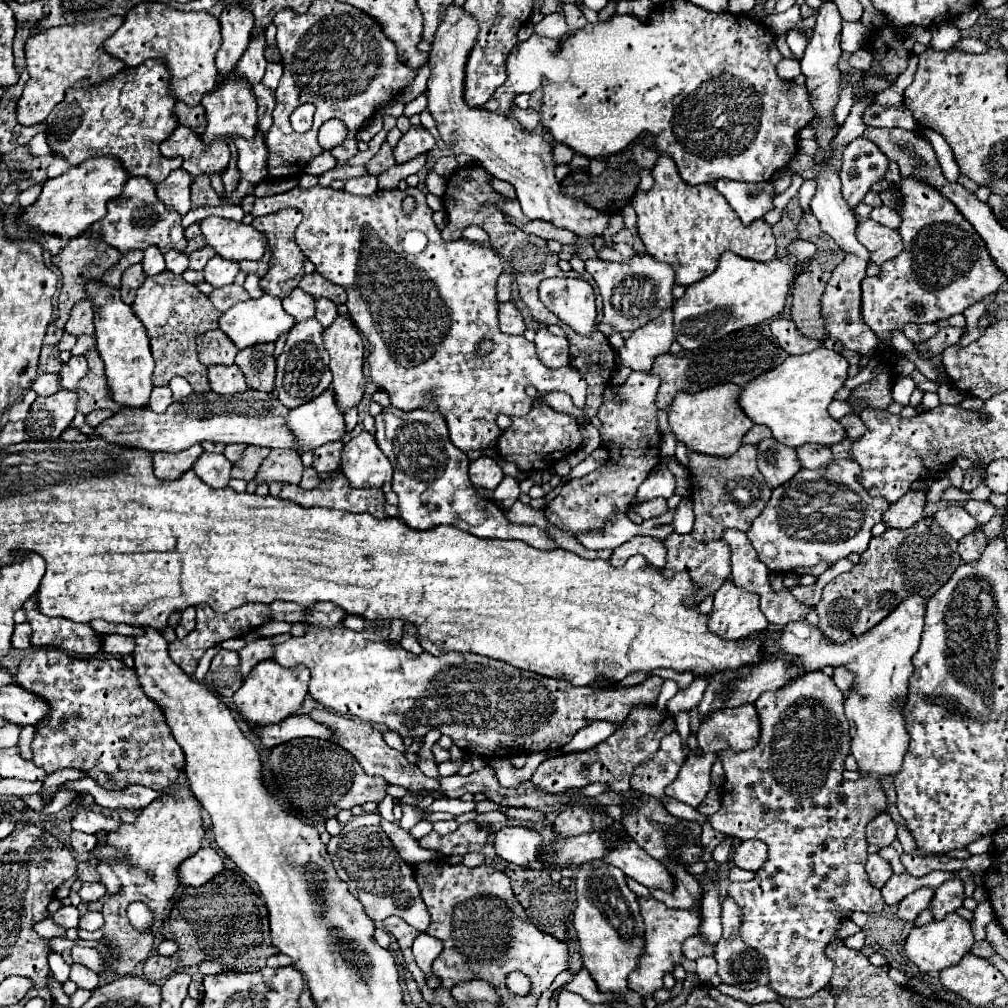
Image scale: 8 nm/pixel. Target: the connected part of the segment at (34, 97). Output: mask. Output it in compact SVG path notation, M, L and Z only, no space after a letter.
M110 16L96 24L74 24L74 26L56 26L42 30L32 36L26 46L26 68L30 80L24 88L22 98L18 100L18 122L22 126L34 126L46 120L56 104L64 100L66 88L90 88L106 82L124 68L124 62L104 52L104 40L110 38L124 20L120 16Z

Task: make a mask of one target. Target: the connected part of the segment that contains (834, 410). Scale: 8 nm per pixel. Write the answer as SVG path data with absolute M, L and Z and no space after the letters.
M834 400L828 407L829 414L836 420L842 419L846 414L853 412L854 410L861 410L866 406L864 400L856 402L856 404L850 404L848 402Z

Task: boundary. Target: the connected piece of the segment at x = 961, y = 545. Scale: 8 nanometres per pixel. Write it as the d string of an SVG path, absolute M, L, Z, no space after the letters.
M978 530L978 532L974 532L974 534L966 536L966 538L962 538L962 542L958 542L958 554L960 554L962 562L974 562L974 560L978 560L982 556L986 544L988 544L988 540L986 540L986 536L984 536L982 530Z

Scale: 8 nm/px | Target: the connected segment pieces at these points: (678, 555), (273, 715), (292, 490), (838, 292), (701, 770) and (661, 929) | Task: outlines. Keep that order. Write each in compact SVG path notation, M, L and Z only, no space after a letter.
M670 534L666 540L666 566L662 568L664 576L674 576L676 572L688 572L692 582L698 586L698 592L694 597L684 600L684 604L688 608L698 606L707 596L713 596L714 592L724 584L726 578L730 578L730 546L724 540L718 542L710 542L710 544L702 544L698 540L694 540L690 534L682 536L682 534Z
M264 660L250 672L248 680L232 696L232 702L240 712L240 720L248 724L256 724L256 726L278 724L284 718L292 716L302 706L302 702L308 696L308 680L310 680L310 672L306 666L282 668L274 660Z
M340 470L334 476L330 476L328 480L322 480L322 484L318 488L312 488L312 490L302 490L296 484L274 482L274 484L270 484L270 496L284 498L284 500L292 500L292 502L296 502L296 504L300 504L304 508L324 506L324 508L338 508L338 510L346 510L346 512L354 512L354 514L368 512L368 514L372 514L378 520L386 518L386 512L384 512L384 506L386 506L384 492L380 488L372 488L372 490L354 490L354 488L350 488L346 476L342 476Z
M846 254L842 264L838 264L830 276L830 280L826 282L826 290L822 294L820 306L822 306L822 318L826 324L826 336L834 338L838 342L844 344L844 348L854 350L858 354L872 354L876 350L878 338L872 334L872 330L862 322L862 314L860 314L860 282L866 276L866 266L868 262L856 256Z
M714 752L708 754L690 754L682 766L678 778L666 786L666 796L672 796L692 808L698 808L704 796L710 790L710 770L716 760Z
M638 898L640 914L644 918L644 952L642 960L638 960L638 968L630 974L630 990L638 994L654 994L664 986L662 978L664 974L674 972L676 966L682 964L682 944L686 938L698 934L700 916L690 910L688 914L682 914L678 908L668 908L666 904L654 900L654 898Z

